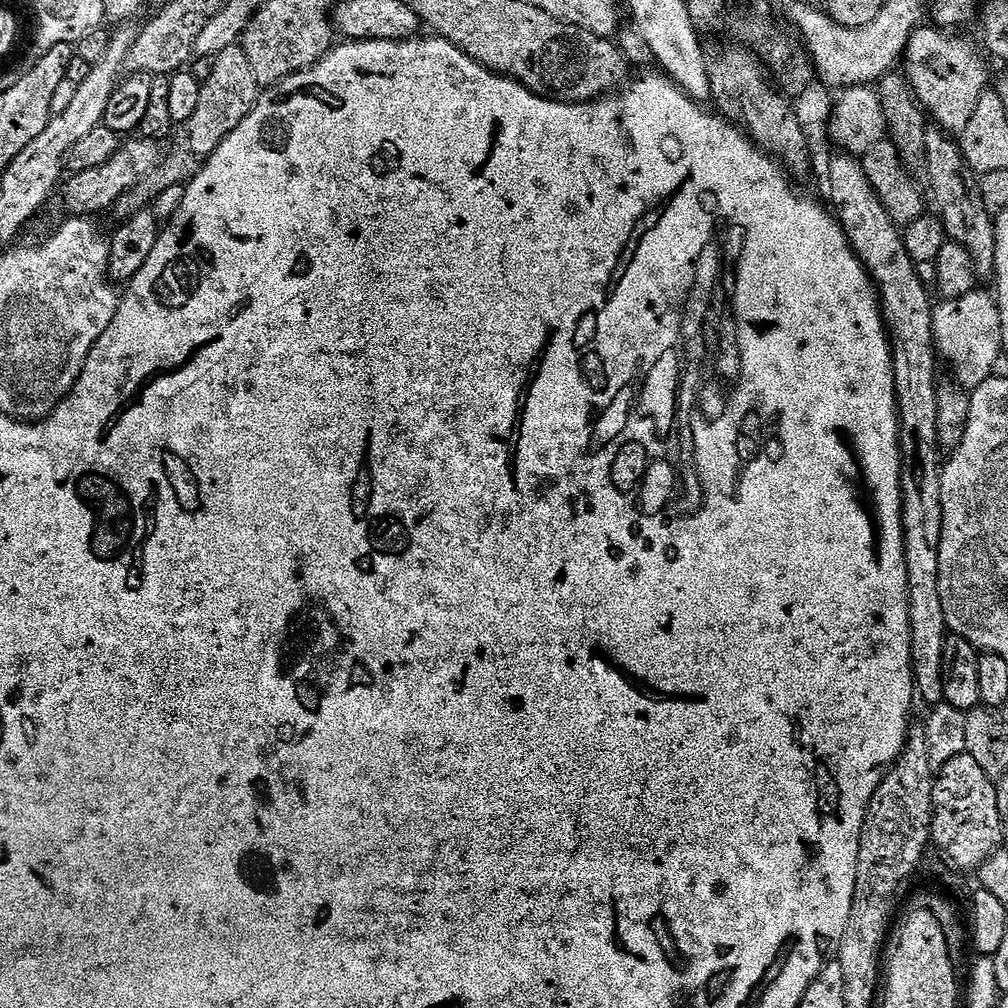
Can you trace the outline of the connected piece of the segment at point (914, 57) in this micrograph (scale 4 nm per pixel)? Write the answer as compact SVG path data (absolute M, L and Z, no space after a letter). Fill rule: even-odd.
M939 26L928 27L917 28L910 38L902 57L902 72L908 77L909 84L916 92L916 99L926 109L927 115L943 131L959 134L966 130L970 114L974 114L974 106L978 106L978 98L982 98L989 87L989 61L985 53L979 47L976 49L966 37L955 36L955 31Z

